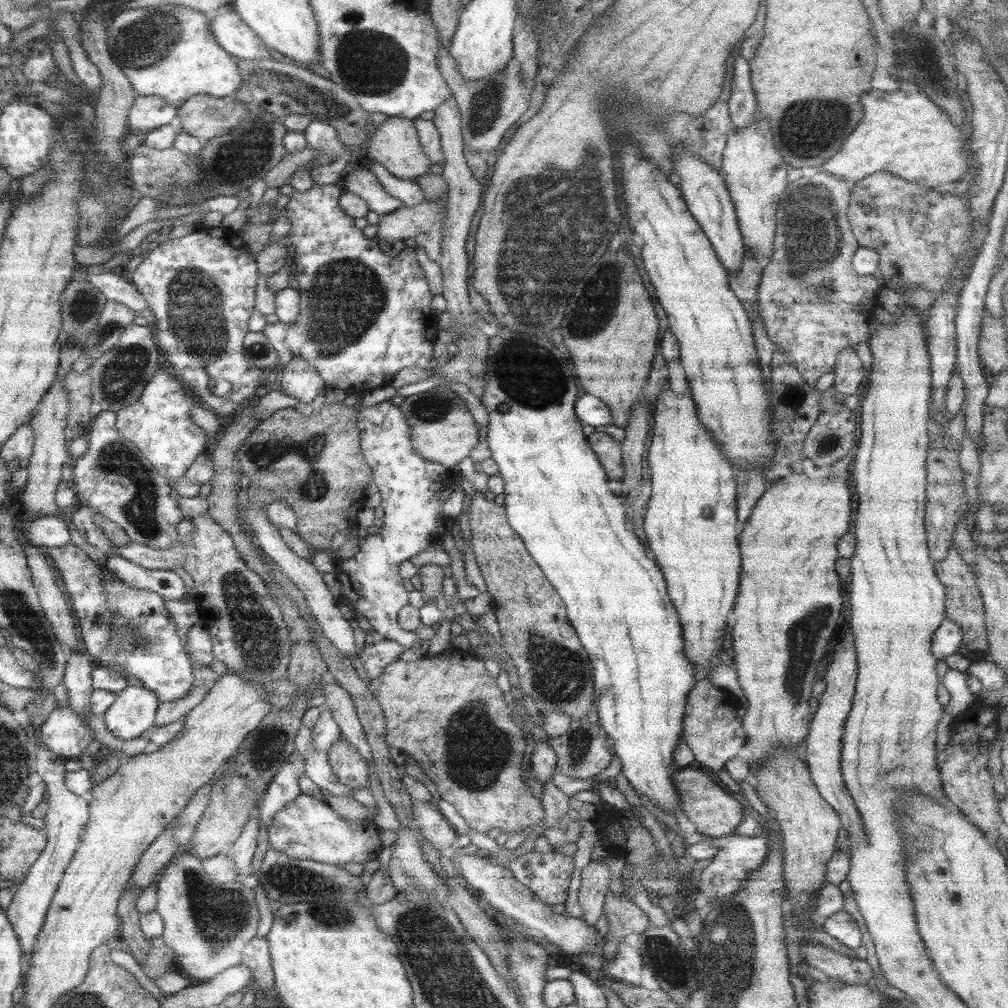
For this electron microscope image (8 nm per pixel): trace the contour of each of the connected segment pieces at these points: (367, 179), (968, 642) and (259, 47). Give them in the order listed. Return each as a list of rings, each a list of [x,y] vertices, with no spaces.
[[[368,168],[348,169],[347,173],[343,173],[340,184],[344,191],[355,194],[366,201],[369,210],[376,212],[378,216],[384,216],[403,206],[400,200],[386,193],[384,185]]]
[[[956,547],[948,549],[947,556],[934,563],[936,576],[945,588],[945,616],[946,619],[956,621],[962,629],[963,639],[958,653],[971,661],[980,661],[988,654],[988,639],[985,627],[984,604],[976,584],[974,573],[968,569]]]
[[[231,4],[216,10],[216,14],[210,18],[210,29],[220,47],[236,59],[262,60],[270,57],[262,39],[242,22]]]

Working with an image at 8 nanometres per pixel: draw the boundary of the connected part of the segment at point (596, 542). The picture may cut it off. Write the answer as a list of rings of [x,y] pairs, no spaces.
[[[503,327],[502,332],[498,336],[494,336],[488,340],[488,358],[486,358],[486,382],[484,382],[484,394],[482,394],[482,402],[488,412],[488,428],[486,432],[486,441],[492,453],[492,460],[498,465],[498,475],[504,479],[504,510],[506,511],[507,521],[510,528],[520,536],[528,555],[536,562],[545,574],[548,582],[552,584],[554,590],[558,592],[558,596],[564,602],[568,620],[572,628],[577,632],[582,648],[586,650],[589,656],[590,664],[593,672],[593,691],[596,698],[596,706],[598,706],[598,718],[600,726],[609,741],[614,742],[614,753],[620,758],[622,763],[621,775],[628,780],[630,787],[636,792],[640,792],[650,800],[656,808],[660,808],[664,814],[670,814],[678,818],[682,815],[683,809],[680,807],[680,796],[673,780],[673,774],[677,768],[673,760],[673,754],[676,751],[676,744],[681,741],[682,720],[684,720],[684,708],[688,700],[688,692],[692,690],[692,686],[697,679],[697,671],[694,670],[692,661],[686,657],[684,651],[684,635],[682,634],[682,625],[678,620],[676,607],[672,605],[670,597],[666,590],[666,583],[662,569],[654,560],[648,558],[646,548],[630,530],[626,516],[626,509],[622,501],[621,495],[616,495],[615,492],[608,489],[608,477],[606,471],[600,463],[598,455],[590,447],[587,441],[587,436],[582,431],[584,426],[578,420],[575,414],[575,402],[578,398],[578,386],[574,382],[574,372],[572,368],[572,360],[568,360],[566,350],[556,350],[556,346],[550,342],[548,334],[538,336],[538,340],[524,340],[520,334],[512,332],[510,328]]]

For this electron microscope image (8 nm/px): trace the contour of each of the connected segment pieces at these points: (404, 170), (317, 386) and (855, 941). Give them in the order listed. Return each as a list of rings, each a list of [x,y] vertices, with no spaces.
[[[388,116],[380,125],[374,125],[368,140],[364,142],[364,152],[370,161],[377,161],[382,166],[388,168],[392,176],[400,180],[416,181],[425,174],[428,174],[433,165],[430,157],[424,153],[420,145],[419,136],[414,126],[414,119],[403,118],[400,116]]]
[[[296,357],[290,359],[282,374],[281,391],[299,400],[299,409],[312,402],[326,391],[325,382],[308,361]]]
[[[844,911],[832,914],[830,917],[821,920],[823,931],[834,936],[838,942],[857,950],[862,946],[862,932],[852,916]]]

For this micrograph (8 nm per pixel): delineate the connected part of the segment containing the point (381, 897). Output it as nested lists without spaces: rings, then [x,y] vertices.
[[[383,847],[378,855],[380,867],[372,876],[373,880],[370,880],[366,885],[367,898],[371,900],[374,905],[385,904],[388,900],[393,900],[398,893],[398,889],[394,887],[388,875],[388,866],[391,858],[392,850],[390,847]]]

